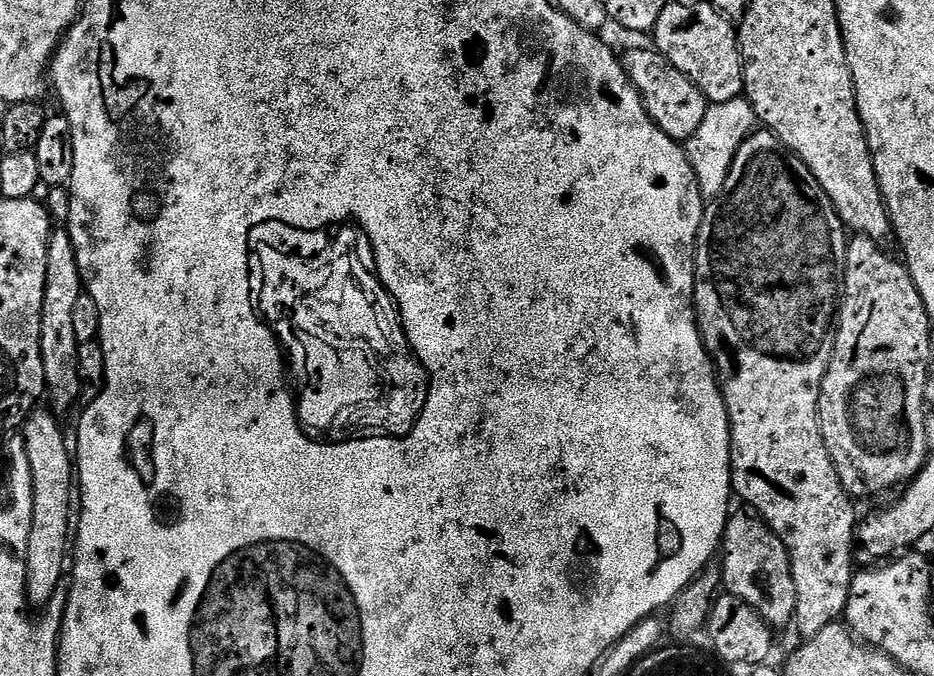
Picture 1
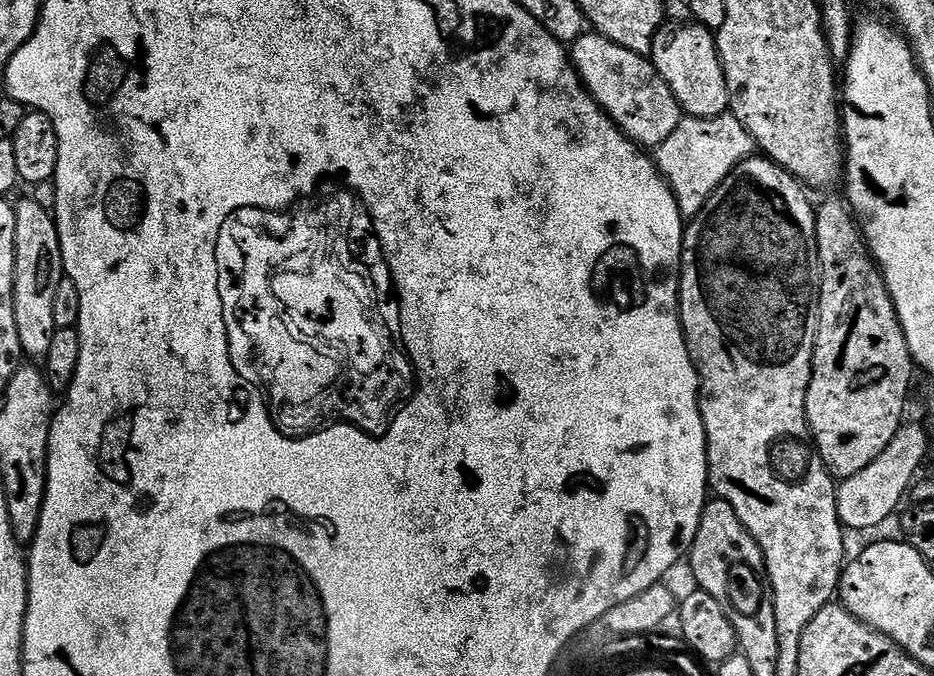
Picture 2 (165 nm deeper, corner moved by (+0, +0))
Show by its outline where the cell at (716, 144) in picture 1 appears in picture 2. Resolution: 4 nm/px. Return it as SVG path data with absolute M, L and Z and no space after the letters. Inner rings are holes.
M725 114L715 118L700 118L676 129L676 133L662 142L654 152L654 163L660 175L668 182L681 213L696 216L708 204L708 199L724 184L728 175L737 171L738 165L757 151L756 142L738 122L738 118Z

